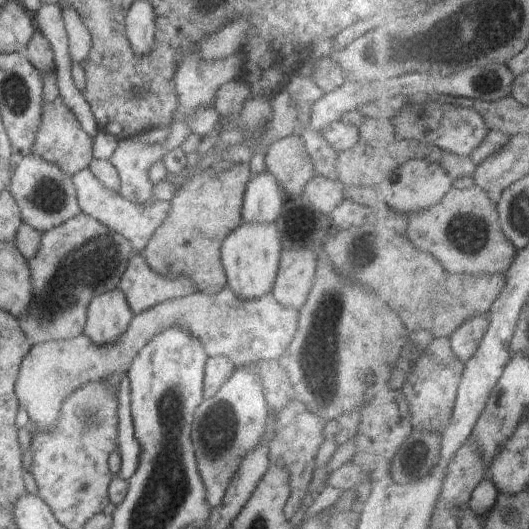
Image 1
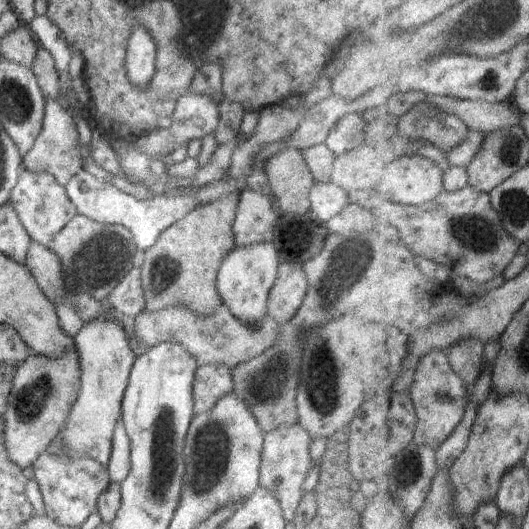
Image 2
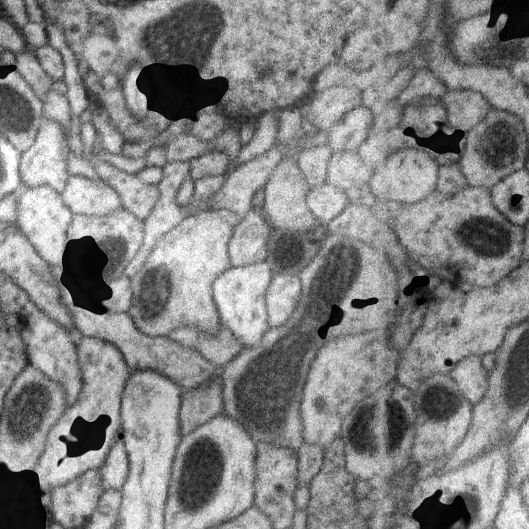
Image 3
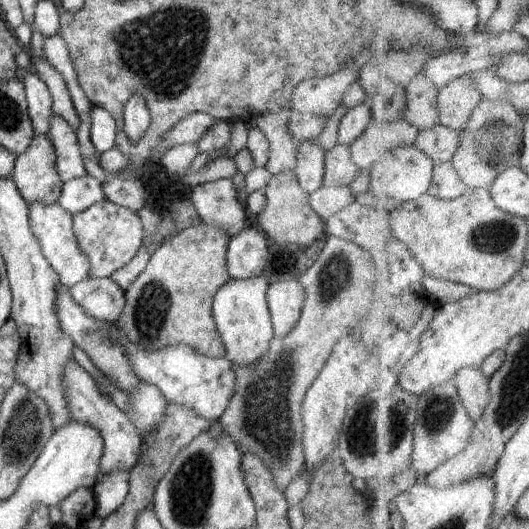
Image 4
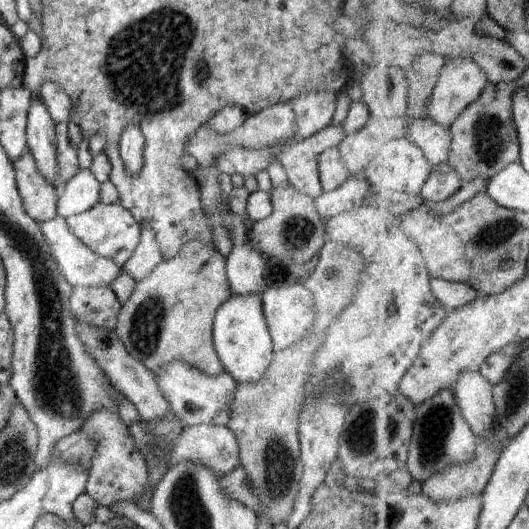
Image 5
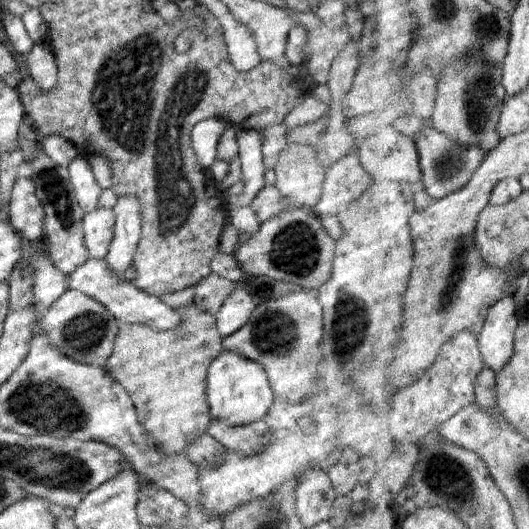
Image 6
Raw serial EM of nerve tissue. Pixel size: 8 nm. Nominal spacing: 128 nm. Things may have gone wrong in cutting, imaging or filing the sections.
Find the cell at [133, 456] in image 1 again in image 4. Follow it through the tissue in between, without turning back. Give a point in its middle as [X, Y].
[111, 492]

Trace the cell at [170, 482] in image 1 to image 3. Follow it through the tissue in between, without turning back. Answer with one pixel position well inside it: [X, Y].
[150, 408]

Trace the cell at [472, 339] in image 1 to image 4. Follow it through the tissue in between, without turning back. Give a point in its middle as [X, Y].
[475, 388]

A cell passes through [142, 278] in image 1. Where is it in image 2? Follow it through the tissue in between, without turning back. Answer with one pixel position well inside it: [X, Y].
[128, 298]

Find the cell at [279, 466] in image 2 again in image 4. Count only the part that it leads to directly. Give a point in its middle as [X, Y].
[271, 521]

